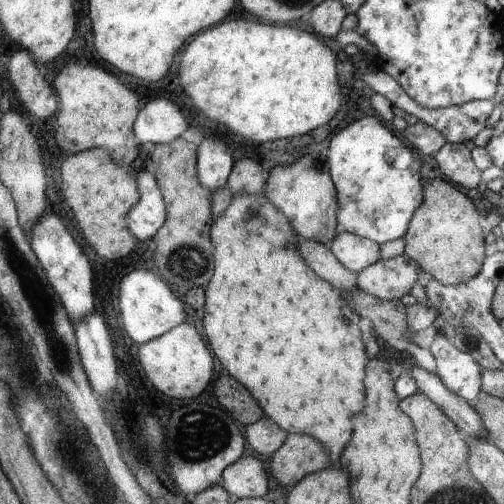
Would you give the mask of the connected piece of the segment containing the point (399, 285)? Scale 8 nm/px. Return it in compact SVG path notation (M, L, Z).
M405 254L381 259L357 273L357 286L382 300L400 301L418 283L418 265Z

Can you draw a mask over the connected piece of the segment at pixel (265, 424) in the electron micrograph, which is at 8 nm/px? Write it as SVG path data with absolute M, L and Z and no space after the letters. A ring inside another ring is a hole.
M262 418L245 426L245 437L250 448L254 448L262 456L272 456L287 440L288 434L272 420Z

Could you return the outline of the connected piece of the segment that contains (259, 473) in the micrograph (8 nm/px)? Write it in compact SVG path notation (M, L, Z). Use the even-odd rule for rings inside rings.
M250 454L240 457L234 465L227 466L220 484L233 499L266 497L268 494L266 468Z

